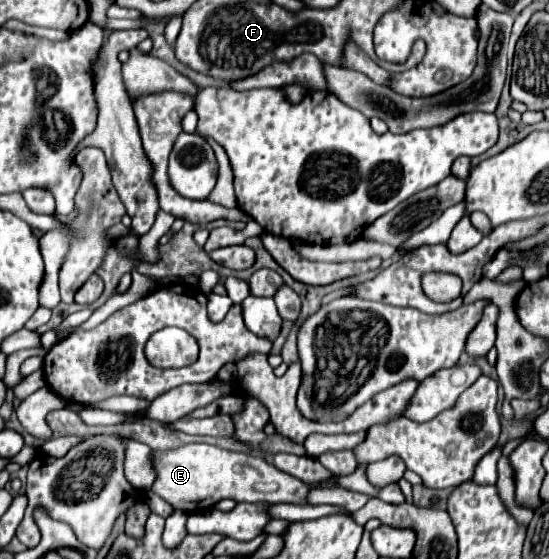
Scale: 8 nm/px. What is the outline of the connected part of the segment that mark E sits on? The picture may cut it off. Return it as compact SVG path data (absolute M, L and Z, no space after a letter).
M187 444L175 450L153 450L151 464L157 472L151 490L165 502L169 502L173 508L179 508L183 512L203 510L225 498L255 504L305 504L305 494L309 490L307 484L291 478L289 474L281 474L281 470L277 470L263 458L221 450L209 444Z

